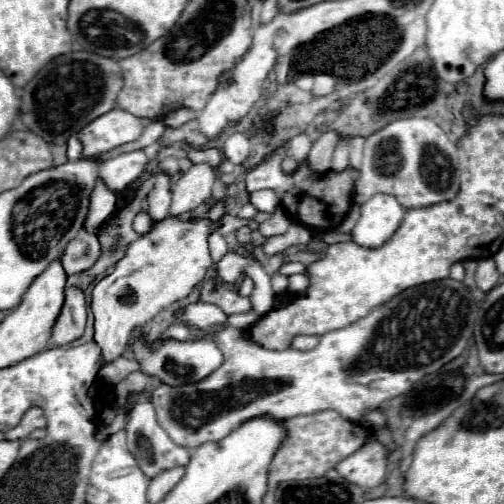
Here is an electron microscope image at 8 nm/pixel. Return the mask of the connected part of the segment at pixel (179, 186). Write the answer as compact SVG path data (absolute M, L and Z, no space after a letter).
M209 163L191 165L187 171L181 173L181 179L175 183L169 213L179 217L193 211L199 203L211 197L211 187L215 179L215 169Z

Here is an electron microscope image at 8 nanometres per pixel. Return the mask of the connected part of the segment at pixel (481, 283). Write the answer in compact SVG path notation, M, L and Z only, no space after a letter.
M479 261L477 273L475 273L475 281L477 281L477 287L481 291L493 289L499 283L499 277L501 277L501 273L497 269L483 269L483 261Z

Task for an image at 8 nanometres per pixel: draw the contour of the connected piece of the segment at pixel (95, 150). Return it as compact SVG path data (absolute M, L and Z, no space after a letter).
M111 109L109 113L101 115L99 119L83 127L83 131L79 131L79 141L83 145L83 157L91 159L123 143L137 141L143 129L145 129L143 119L123 109Z

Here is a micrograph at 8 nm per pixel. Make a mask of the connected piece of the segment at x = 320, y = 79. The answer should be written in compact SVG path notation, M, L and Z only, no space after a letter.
M317 75L315 85L313 85L313 93L315 95L329 95L335 89L335 77L331 75Z

